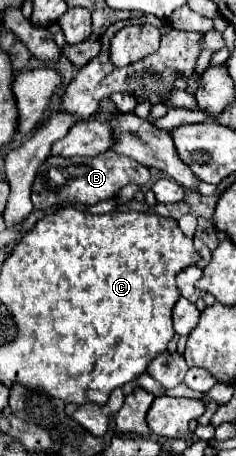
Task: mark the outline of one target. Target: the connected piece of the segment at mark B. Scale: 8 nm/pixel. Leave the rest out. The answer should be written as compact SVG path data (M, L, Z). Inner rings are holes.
M104 151L96 157L78 157L78 159L64 159L64 157L50 157L40 167L40 173L32 185L32 203L36 209L46 209L56 203L84 203L84 205L96 205L100 201L114 199L118 191L124 185L136 183L144 185L150 179L148 167L136 163L130 157L118 155L114 151ZM50 169L66 169L66 181L62 185L54 185L50 179Z

